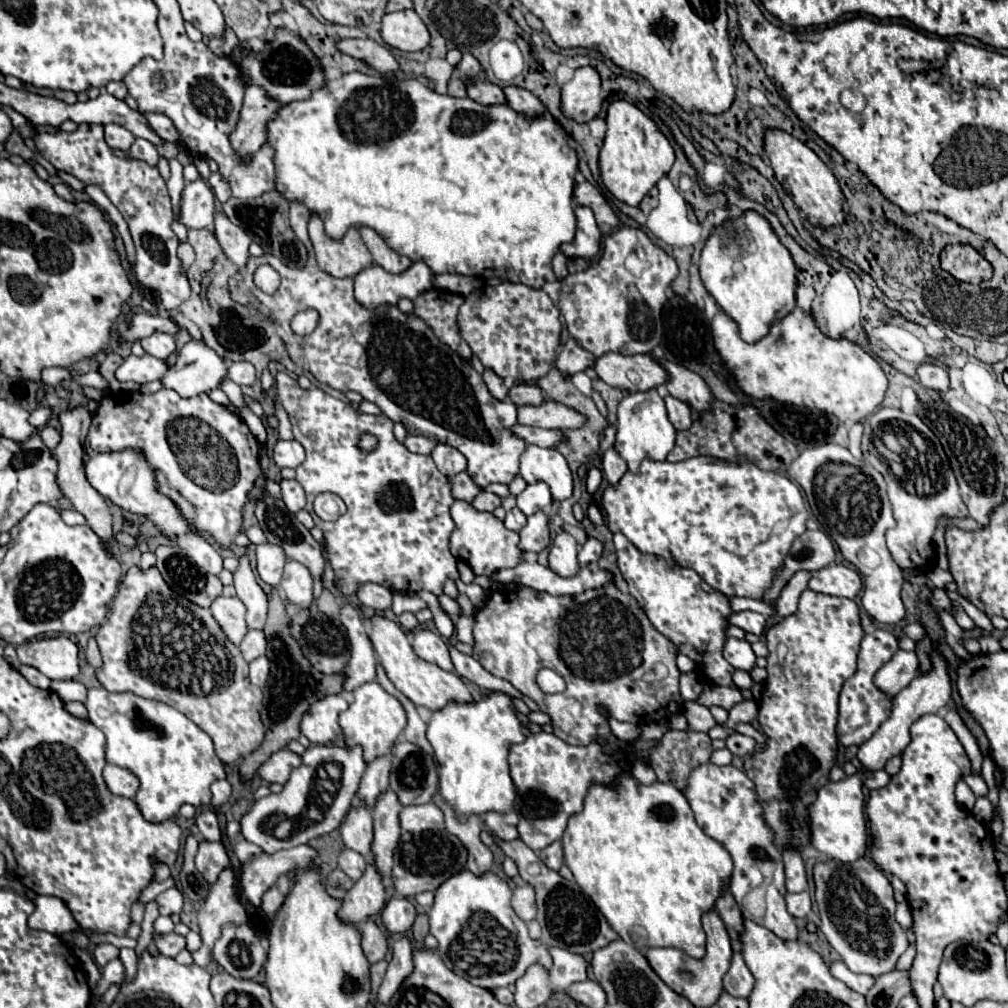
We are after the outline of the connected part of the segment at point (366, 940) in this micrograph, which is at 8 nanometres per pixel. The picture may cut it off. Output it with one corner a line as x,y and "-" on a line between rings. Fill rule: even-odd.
365,919
365,923
361,923
359,929
361,929
361,939
363,939
363,951
369,963
381,961
389,949
383,927
377,925
373,919

